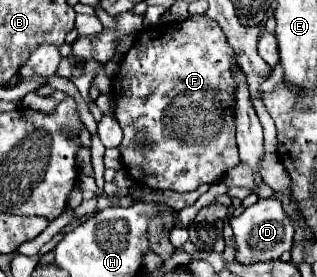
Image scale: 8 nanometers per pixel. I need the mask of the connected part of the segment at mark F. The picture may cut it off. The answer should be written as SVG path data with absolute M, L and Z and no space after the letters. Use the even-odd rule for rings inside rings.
M190 16L184 22L170 22L148 28L138 34L134 46L126 52L120 72L114 78L114 116L120 122L124 140L118 146L126 174L136 182L158 190L190 192L200 184L220 182L228 170L238 166L236 146L236 80L232 68L236 64L236 50L228 44L224 32L216 20L202 16ZM146 130L152 138L150 148L138 148L134 134Z

